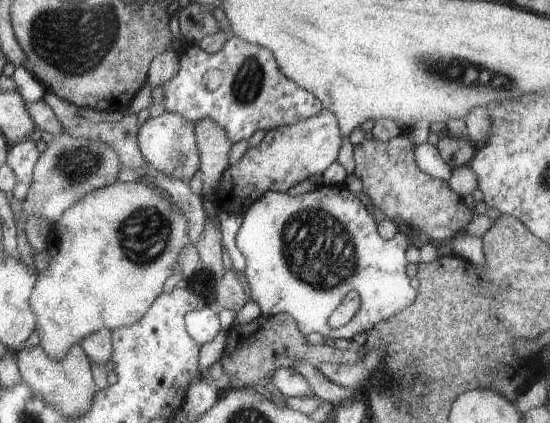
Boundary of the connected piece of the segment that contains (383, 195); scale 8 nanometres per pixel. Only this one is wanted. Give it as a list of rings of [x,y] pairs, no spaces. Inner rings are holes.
[[[395,136],[389,142],[377,142],[373,138],[365,138],[365,142],[353,146],[353,160],[355,160],[355,170],[353,176],[361,180],[363,184],[363,194],[371,198],[371,206],[379,208],[385,216],[385,220],[391,220],[397,230],[407,230],[417,242],[421,240],[435,240],[437,244],[453,240],[473,218],[473,210],[469,210],[461,196],[455,194],[449,184],[435,180],[427,174],[423,174],[417,164],[415,164],[415,146],[405,138],[405,136]]]

